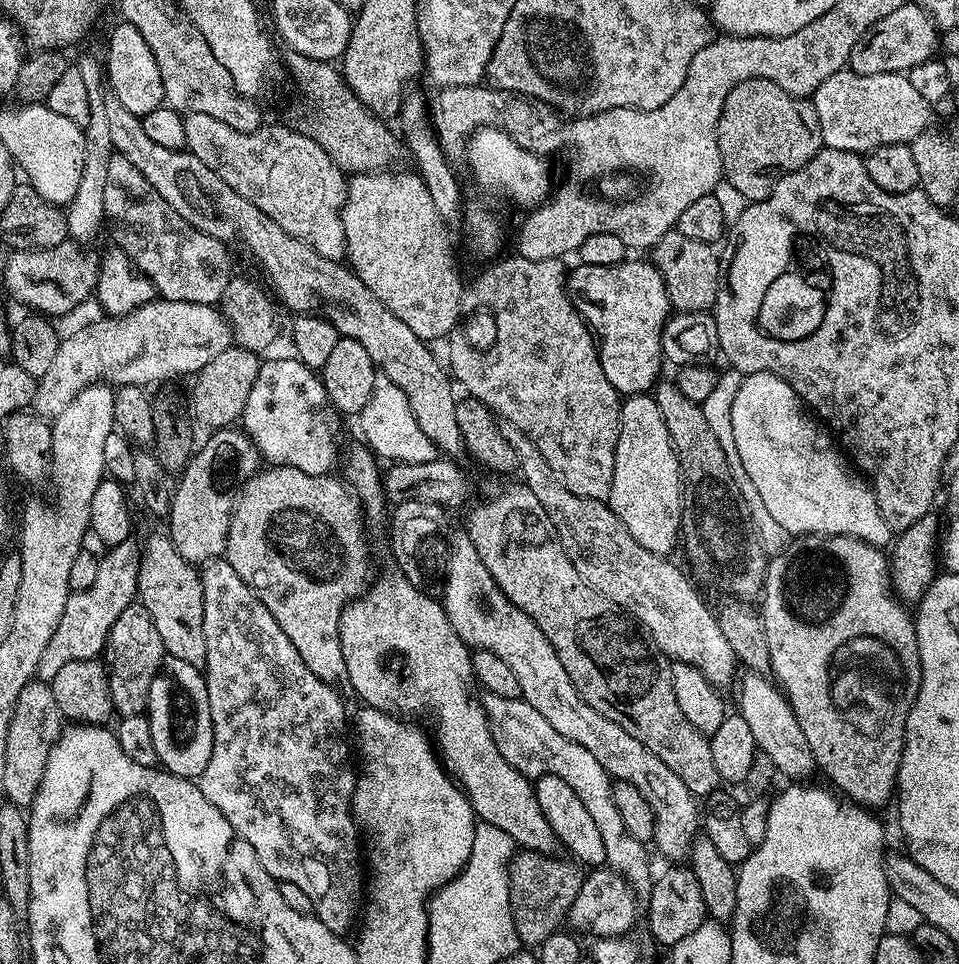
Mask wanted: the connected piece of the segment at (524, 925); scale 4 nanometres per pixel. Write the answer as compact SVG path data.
M520 850L513 855L512 863L508 866L512 917L514 918L514 926L520 943L524 946L539 946L546 938L550 938L550 934L558 931L561 925L565 923L574 898L578 898L578 890L582 890L582 882L586 875L585 869L571 859L563 858L564 860L559 860L558 857L552 855Z

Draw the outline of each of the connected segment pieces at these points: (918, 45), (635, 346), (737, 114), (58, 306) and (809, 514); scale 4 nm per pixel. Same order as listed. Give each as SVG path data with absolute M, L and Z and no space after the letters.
M905 2L902 6L898 6L898 10L894 10L894 14L886 14L886 18L882 18L878 22L874 22L874 26L870 26L870 30L866 30L866 34L862 34L858 38L858 42L854 42L854 50L850 50L850 58L847 62L847 67L851 71L857 72L858 74L890 74L891 72L898 72L906 74L914 66L918 66L922 62L933 59L938 52L938 36L936 40L936 32L938 33L937 25L934 23L931 16L928 13L921 10L914 2Z
M632 259L614 266L577 263L566 280L576 311L598 341L602 374L624 398L647 393L657 383L660 355L666 352L664 325L670 319L668 287L660 269L647 259Z
M750 78L746 82L738 82L738 86L734 86L734 90L730 90L730 94L726 94L726 102L722 106L718 126L716 127L716 141L718 142L718 150L724 167L723 179L728 180L730 186L734 186L734 190L739 190L749 202L755 202L767 198L772 192L772 187L785 174L806 166L806 162L810 162L810 158L814 158L814 154L820 152L824 139L822 138L822 126L818 126L818 114L815 106L812 105L811 99L792 96L786 90L782 90L782 86L774 86L774 82L770 82L766 78Z
M65 242L53 248L21 248L11 253L12 257L4 264L4 284L8 292L20 304L25 304L25 309L36 314L47 314L57 318L63 312L72 312L79 304L92 300L96 284L99 282L101 253L83 252L81 245L76 242Z
M769 372L747 373L738 394L734 394L730 422L734 426L734 446L738 446L738 458L742 458L742 466L746 466L750 482L754 482L754 490L758 490L762 502L766 502L766 510L770 510L774 522L778 522L785 533L849 536L877 546L887 545L893 539L892 529L886 526L882 510L878 510L872 485L853 467L837 441L817 423L800 395L785 380Z

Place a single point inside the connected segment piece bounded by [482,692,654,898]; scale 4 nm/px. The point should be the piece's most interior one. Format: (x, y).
(527, 744)

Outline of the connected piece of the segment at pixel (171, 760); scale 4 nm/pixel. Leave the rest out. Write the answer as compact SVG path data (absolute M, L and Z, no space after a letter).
M165 659L146 693L150 738L154 738L159 767L176 776L199 778L210 760L212 746L212 715L203 671L190 666L190 662Z

